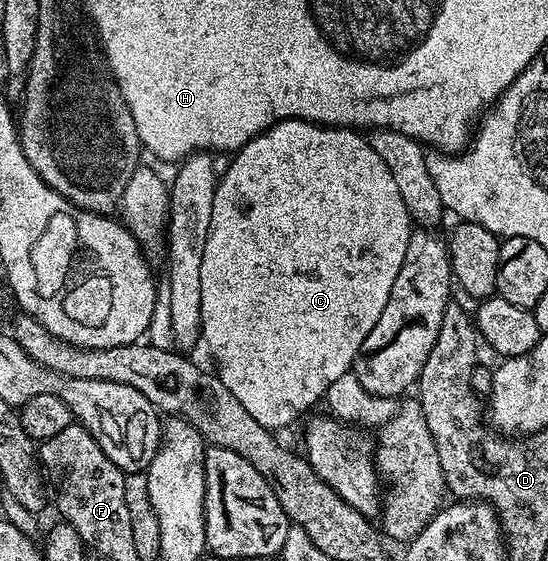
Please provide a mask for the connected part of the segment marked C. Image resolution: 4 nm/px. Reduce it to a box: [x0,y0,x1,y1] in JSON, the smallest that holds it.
[200,118,414,432]

